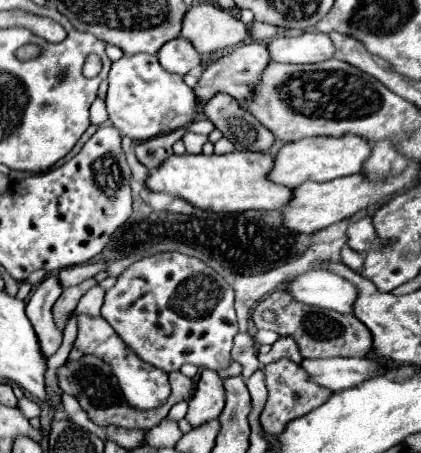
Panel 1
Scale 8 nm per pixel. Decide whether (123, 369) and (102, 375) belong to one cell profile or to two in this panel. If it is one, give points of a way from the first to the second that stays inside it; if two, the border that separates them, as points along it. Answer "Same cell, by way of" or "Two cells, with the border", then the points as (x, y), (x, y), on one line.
Two cells, with the border (92, 356), (108, 364), (112, 369), (113, 375), (118, 379), (128, 406), (138, 410), (153, 410), (168, 401), (171, 394), (169, 373)

